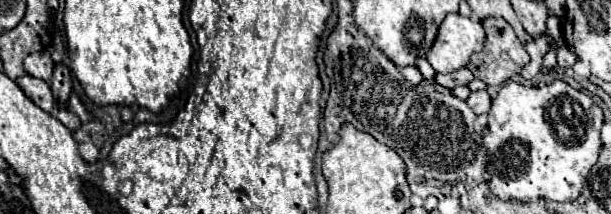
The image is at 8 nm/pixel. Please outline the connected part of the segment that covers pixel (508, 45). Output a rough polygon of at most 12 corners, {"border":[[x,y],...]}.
{"border":[[488,17],[484,49],[466,67],[502,85],[530,57],[506,19]]}

